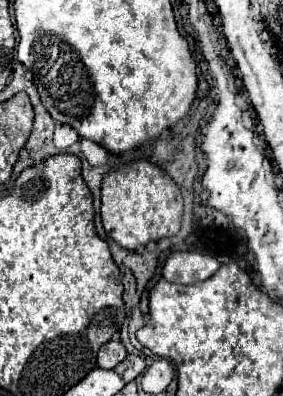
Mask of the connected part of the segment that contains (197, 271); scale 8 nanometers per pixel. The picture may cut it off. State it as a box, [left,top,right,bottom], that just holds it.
[163,252,221,284]

